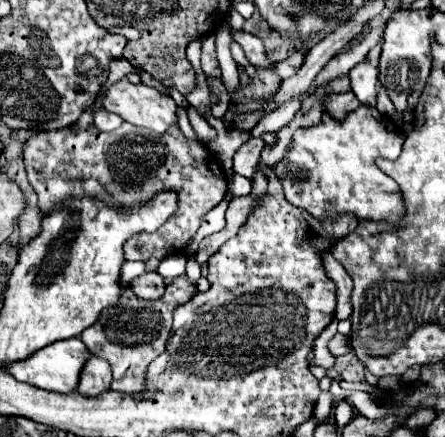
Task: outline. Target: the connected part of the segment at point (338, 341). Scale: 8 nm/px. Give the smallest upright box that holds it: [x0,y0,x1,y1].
[329,334,351,356]

